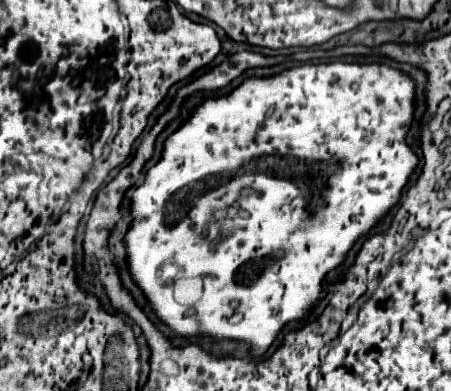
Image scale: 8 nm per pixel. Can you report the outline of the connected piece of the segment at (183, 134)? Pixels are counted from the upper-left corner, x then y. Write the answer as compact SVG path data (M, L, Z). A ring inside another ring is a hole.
M378 59L363 64L303 63L272 79L248 79L226 97L206 99L190 117L190 121L186 121L174 135L170 135L170 139L164 145L162 159L148 171L144 185L140 189L130 191L134 221L130 225L130 231L126 233L128 265L132 277L138 281L156 315L180 335L210 335L214 339L236 339L252 345L250 353L254 357L262 355L272 345L284 323L292 319L302 319L310 311L310 307L324 297L322 281L326 273L336 269L344 261L346 253L352 249L356 239L368 233L368 229L372 229L388 213L388 209L398 203L400 191L408 183L408 177L412 175L418 163L418 157L406 145L408 127L402 127L412 123L413 113L414 81L402 71ZM244 189L250 189L252 193L244 195ZM196 277L200 277L204 285L200 299L178 301L174 297L176 281Z

